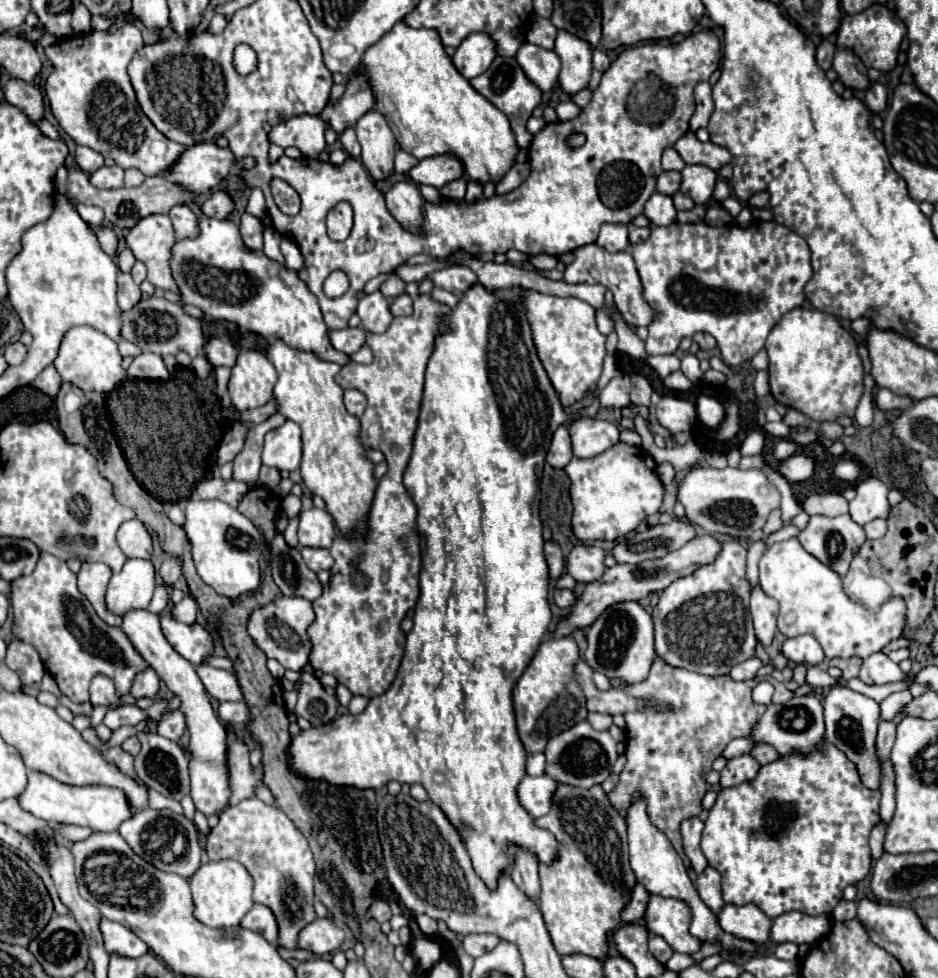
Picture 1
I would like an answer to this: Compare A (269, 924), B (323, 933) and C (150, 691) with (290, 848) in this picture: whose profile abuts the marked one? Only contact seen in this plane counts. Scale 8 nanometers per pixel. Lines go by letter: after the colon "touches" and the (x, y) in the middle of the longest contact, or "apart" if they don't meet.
A: touches (273, 917)
B: touches (302, 929)
C: apart

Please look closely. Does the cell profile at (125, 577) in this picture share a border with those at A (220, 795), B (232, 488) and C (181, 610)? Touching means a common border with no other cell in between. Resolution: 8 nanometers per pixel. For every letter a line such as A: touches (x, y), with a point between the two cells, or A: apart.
A: touches (134, 608)
B: apart
C: apart

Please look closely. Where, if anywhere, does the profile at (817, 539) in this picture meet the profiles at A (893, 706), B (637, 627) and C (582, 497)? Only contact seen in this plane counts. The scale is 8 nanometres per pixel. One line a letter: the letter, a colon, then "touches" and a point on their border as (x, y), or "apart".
A: apart
B: apart
C: apart

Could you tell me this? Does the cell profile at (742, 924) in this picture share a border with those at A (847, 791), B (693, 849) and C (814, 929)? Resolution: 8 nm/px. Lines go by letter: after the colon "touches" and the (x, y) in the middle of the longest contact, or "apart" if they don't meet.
A: touches (753, 905)
B: apart
C: touches (770, 931)

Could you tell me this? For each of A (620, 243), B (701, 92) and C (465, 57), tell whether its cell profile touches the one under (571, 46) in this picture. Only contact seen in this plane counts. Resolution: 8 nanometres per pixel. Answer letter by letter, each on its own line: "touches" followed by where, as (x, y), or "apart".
A: apart
B: apart
C: apart

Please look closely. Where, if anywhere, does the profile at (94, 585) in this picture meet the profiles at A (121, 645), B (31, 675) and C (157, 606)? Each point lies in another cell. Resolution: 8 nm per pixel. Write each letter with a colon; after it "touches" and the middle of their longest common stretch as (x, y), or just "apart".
A: touches (91, 603)
B: apart
C: apart

